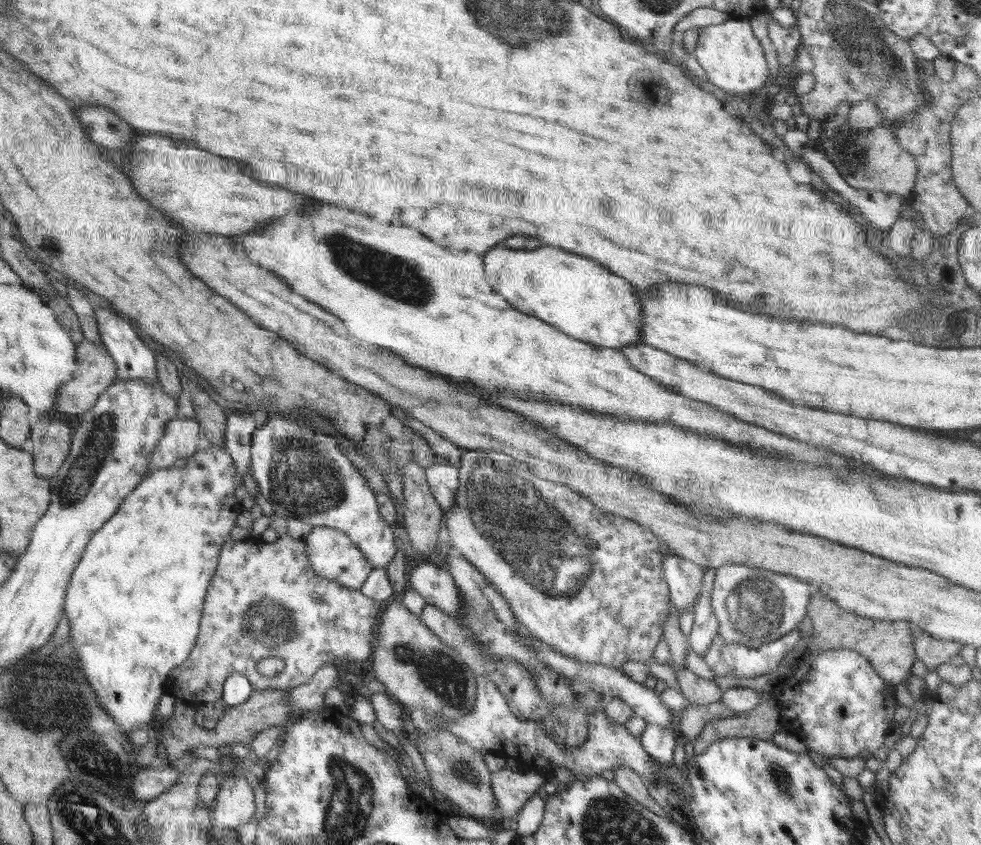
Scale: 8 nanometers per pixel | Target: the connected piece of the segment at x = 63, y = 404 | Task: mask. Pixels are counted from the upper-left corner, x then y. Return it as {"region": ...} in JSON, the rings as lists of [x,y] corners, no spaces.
{"region":[[[84,338],[77,347],[77,365],[79,370],[65,386],[61,386],[58,397],[52,405],[52,412],[60,411],[69,415],[81,415],[92,409],[92,406],[98,401],[98,397],[109,386],[112,386],[117,380],[117,366],[110,353],[98,343]]]}

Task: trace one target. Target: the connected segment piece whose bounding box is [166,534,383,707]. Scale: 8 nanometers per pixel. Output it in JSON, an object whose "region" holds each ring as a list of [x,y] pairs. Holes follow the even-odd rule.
{"region":[[[286,534],[273,544],[267,544],[256,535],[240,542],[228,540],[228,548],[224,548],[224,564],[218,563],[216,567],[203,608],[194,648],[182,666],[170,671],[166,682],[168,694],[197,707],[222,699],[223,686],[235,673],[245,674],[253,691],[278,688],[278,691],[286,692],[307,684],[325,664],[351,666],[366,660],[373,653],[372,640],[383,603],[364,596],[359,590],[346,588],[335,580],[317,575],[306,556],[304,541]],[[269,656],[277,656],[285,661],[285,670],[276,677],[265,677],[256,670],[258,660]]]}

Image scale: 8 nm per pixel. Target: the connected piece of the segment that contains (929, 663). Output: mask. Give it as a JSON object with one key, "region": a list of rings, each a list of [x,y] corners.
{"region":[[[920,628],[913,631],[912,640],[915,646],[915,655],[924,662],[929,671],[936,670],[940,664],[950,663],[953,656],[960,655],[964,645],[958,641],[933,637]]]}

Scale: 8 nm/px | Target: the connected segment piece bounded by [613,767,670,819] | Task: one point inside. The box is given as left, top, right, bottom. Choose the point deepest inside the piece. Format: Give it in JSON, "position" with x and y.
{"position":[626,778]}

